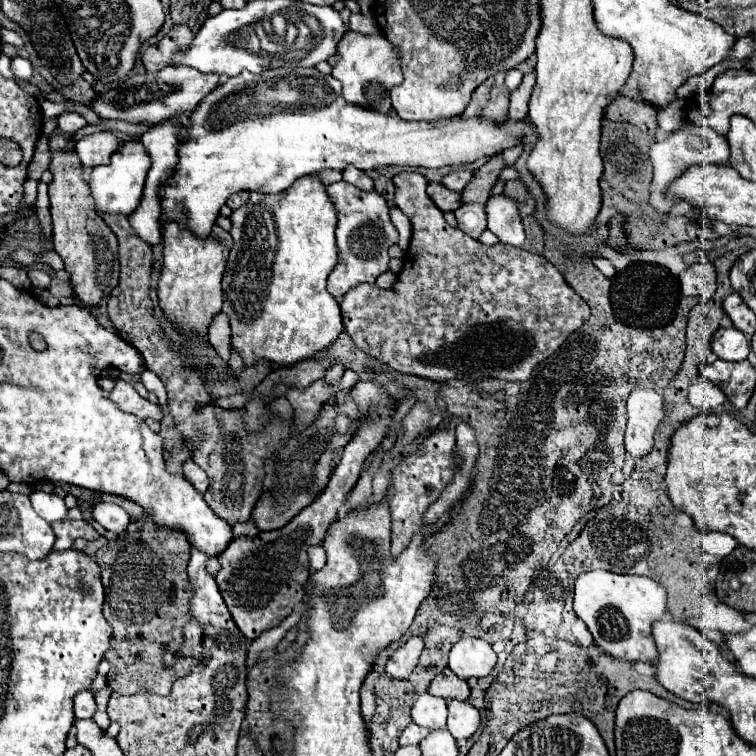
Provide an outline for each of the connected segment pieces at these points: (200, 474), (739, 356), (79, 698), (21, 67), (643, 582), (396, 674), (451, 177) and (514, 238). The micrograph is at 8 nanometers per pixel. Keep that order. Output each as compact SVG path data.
M186 460L184 466L182 466L182 470L184 470L184 476L192 482L192 486L194 486L200 494L204 494L206 488L208 488L208 476L206 476L206 472L204 472L200 466L196 466L192 460Z
M734 326L718 328L712 336L712 350L720 360L740 362L746 360L746 356L750 354L750 342Z
M84 690L84 692L76 694L76 698L74 698L76 718L92 718L94 710L96 710L96 702L94 702L90 690Z
M18 56L18 58L12 60L12 74L14 74L16 80L32 82L32 78L34 78L34 68L32 68L32 64L30 64L28 60L24 60L24 58Z
M590 570L576 578L574 584L574 612L584 620L588 630L594 636L594 642L604 648L606 654L614 658L622 658L628 662L654 662L658 652L652 638L652 622L666 614L666 590L648 576L632 576L632 574L614 574L608 570Z
M410 638L408 642L404 642L386 662L386 674L390 678L396 678L396 680L404 680L412 674L416 662L418 662L418 656L422 652L424 644L420 638Z
M458 170L458 172L450 172L448 176L442 178L442 184L452 188L452 190L464 190L464 186L472 180L474 172L472 170Z
M502 194L492 196L486 204L486 214L488 214L488 226L494 226L494 234L498 236L500 244L522 248L524 230L514 200L508 200Z

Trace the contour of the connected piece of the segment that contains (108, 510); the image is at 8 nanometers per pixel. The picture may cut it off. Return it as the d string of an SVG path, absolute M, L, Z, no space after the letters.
M100 502L94 506L92 514L94 514L96 522L100 522L106 530L112 530L116 534L122 534L130 524L130 516L118 504Z

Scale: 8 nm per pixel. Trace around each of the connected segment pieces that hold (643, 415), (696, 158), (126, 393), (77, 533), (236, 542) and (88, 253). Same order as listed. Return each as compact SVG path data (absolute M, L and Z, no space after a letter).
M636 386L630 392L628 404L628 426L624 434L624 444L628 454L644 456L654 446L654 432L666 418L664 396L658 390Z
M684 124L680 130L672 132L666 140L654 142L650 148L650 160L654 166L654 178L650 186L650 206L658 214L668 214L674 200L666 198L666 188L668 184L678 178L690 164L724 164L728 160L728 142L726 136L712 132L712 128L706 126L696 126L696 124Z
M120 380L116 382L114 390L110 392L110 398L124 410L124 412L130 412L130 414L136 414L138 418L146 420L146 418L154 418L154 420L162 420L162 410L158 404L142 398L130 382L126 380Z
M60 520L52 524L54 532L56 532L56 542L53 551L61 552L72 547L76 538L84 538L84 540L96 540L98 532L84 520Z
M394 408L392 412L388 412L388 416L384 416L384 420L376 420L376 424L364 424L364 428L356 432L356 436L346 444L336 470L332 472L332 480L328 480L328 488L324 488L324 496L320 496L320 500L314 500L310 506L306 506L284 528L260 532L254 538L234 538L218 556L220 572L216 574L216 584L220 588L220 594L224 596L224 602L228 604L228 610L232 612L232 618L236 620L236 626L240 628L240 632L244 632L248 640L254 640L264 630L278 626L280 620L292 614L294 602L296 606L302 602L304 584L310 570L306 548L310 544L322 544L324 532L328 530L328 524L332 524L332 520L338 516L344 496L356 484L364 460L380 446L384 438L384 428L388 426L392 414Z
M54 130L54 134L50 136L50 148L54 150L54 156L50 162L50 170L54 172L54 180L50 184L50 216L54 226L52 242L58 256L64 260L64 268L72 274L72 286L78 300L82 300L84 306L98 306L102 298L110 296L112 290L118 286L118 240L112 232L108 232L108 226L104 224L104 220L96 216L92 208L88 208L88 184L82 180L82 172L80 172L82 164L80 160L76 160L74 152L62 152L68 140L70 136L64 136L58 130Z

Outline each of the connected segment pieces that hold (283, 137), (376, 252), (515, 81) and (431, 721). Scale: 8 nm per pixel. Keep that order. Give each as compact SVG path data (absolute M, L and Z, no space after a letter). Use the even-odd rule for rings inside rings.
M284 66L284 68L276 68L276 70L266 70L262 74L250 74L250 72L242 72L236 78L228 78L224 84L220 84L218 88L214 88L212 94L208 94L200 106L196 108L196 112L190 116L194 128L190 130L190 138L186 142L180 144L180 168L176 168L176 180L172 180L172 184L168 184L168 190L164 188L164 212L162 212L162 220L178 220L180 224L186 226L188 220L188 228L196 234L196 236L208 236L208 230L212 230L216 216L220 212L220 208L226 204L226 200L238 192L238 190L256 190L256 192L282 192L286 190L294 180L308 176L308 174L318 174L326 168L334 168L334 170L344 170L348 164L356 166L358 170L370 170L370 168L380 168L380 166L424 166L424 168L442 168L442 166L452 166L452 164L470 164L476 162L478 158L484 156L492 156L496 152L502 152L510 146L514 146L522 136L534 132L530 122L518 120L518 122L504 122L504 124L492 124L490 120L460 120L458 116L452 120L442 120L440 124L424 124L424 122L408 122L398 118L396 114L378 114L354 104L344 102L342 94L340 94L340 82L336 82L332 76L324 76L320 74L316 68L298 68L298 66ZM176 204L182 204L184 210L178 210Z
M334 182L328 186L328 196L332 198L338 210L338 228L336 228L336 246L338 246L338 264L328 276L328 292L334 298L342 298L350 288L374 280L388 270L388 248L396 244L398 232L390 222L386 200L374 190L366 192L348 182Z
M508 70L508 72L506 72L506 80L504 80L506 90L508 90L508 92L514 92L514 90L520 86L522 76L524 76L524 74L522 74L520 70Z
M420 694L418 700L412 706L412 720L418 726L424 726L428 730L436 728L446 728L446 700L436 698L432 694Z

